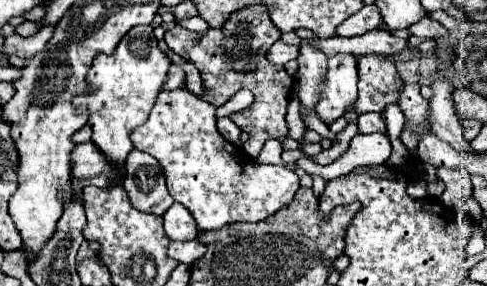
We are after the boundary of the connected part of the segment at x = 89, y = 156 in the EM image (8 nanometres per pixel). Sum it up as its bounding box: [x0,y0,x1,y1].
[70,142,118,202]

